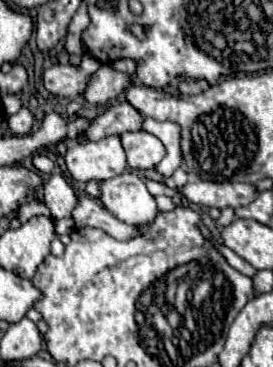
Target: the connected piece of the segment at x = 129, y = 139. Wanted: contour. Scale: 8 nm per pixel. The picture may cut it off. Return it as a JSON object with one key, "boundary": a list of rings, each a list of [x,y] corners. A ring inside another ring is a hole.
{"boundary":[[[145,131],[123,133],[121,143],[127,155],[127,165],[133,171],[153,169],[165,155],[165,147],[161,145],[161,141]]]}

